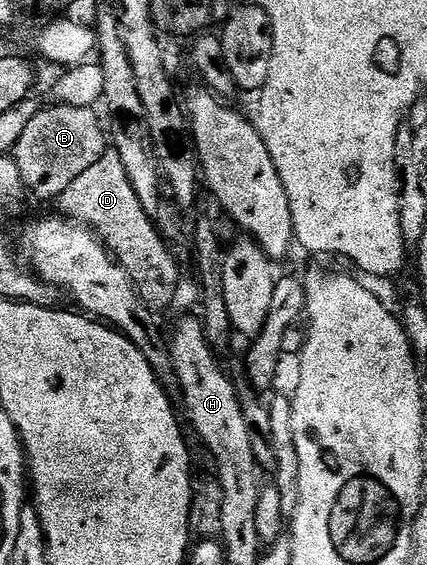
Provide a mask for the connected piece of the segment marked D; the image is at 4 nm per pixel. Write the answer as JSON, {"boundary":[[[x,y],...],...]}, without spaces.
{"boundary":[[[108,149],[103,153],[101,159],[97,159],[92,167],[83,171],[65,189],[62,195],[57,199],[59,210],[66,218],[78,222],[81,219],[91,221],[93,225],[99,227],[101,233],[109,239],[113,249],[121,260],[123,270],[130,275],[130,279],[136,285],[136,292],[140,300],[152,310],[160,311],[175,301],[175,292],[179,289],[179,265],[175,262],[175,257],[170,253],[166,246],[166,240],[160,236],[159,230],[155,228],[152,221],[144,213],[140,200],[133,192],[132,184],[129,183],[129,177],[125,174],[125,165],[121,162],[119,151]]]}

